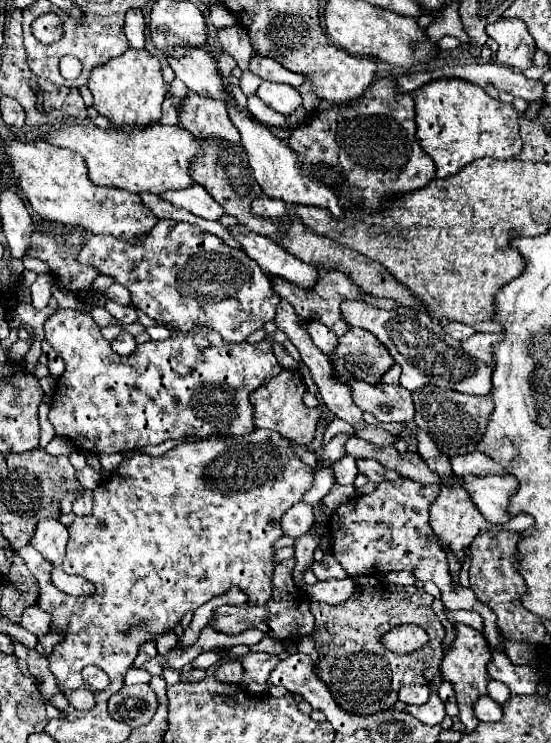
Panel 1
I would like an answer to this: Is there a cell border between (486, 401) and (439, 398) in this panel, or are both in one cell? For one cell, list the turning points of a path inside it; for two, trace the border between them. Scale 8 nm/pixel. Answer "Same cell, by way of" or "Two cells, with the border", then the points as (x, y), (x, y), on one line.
Same cell, by way of (462, 398)

